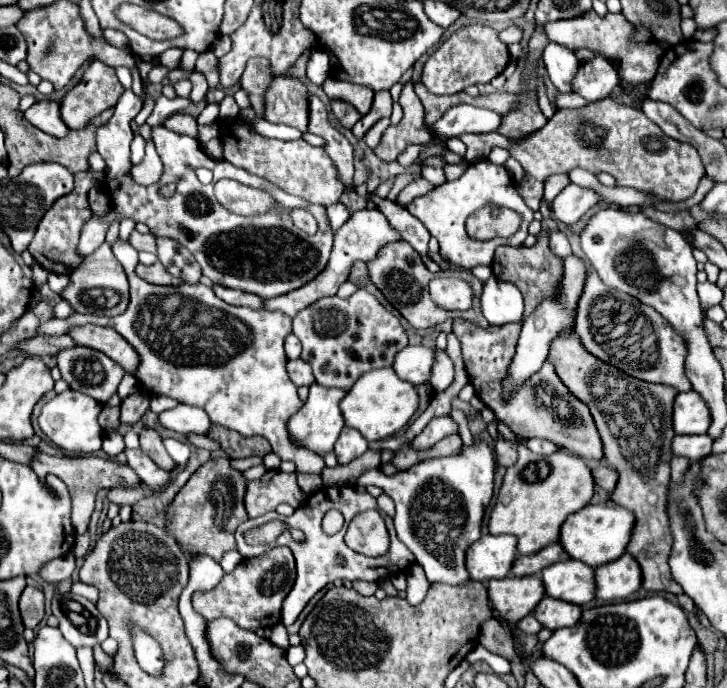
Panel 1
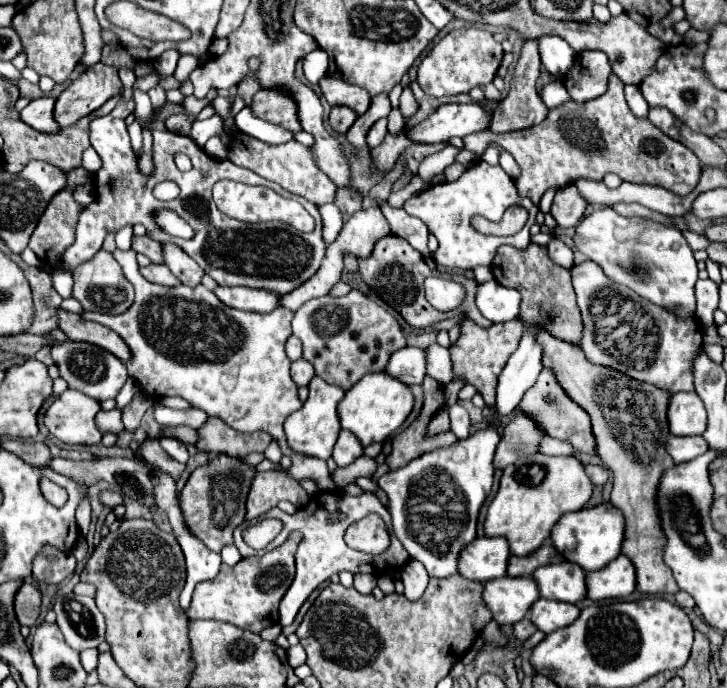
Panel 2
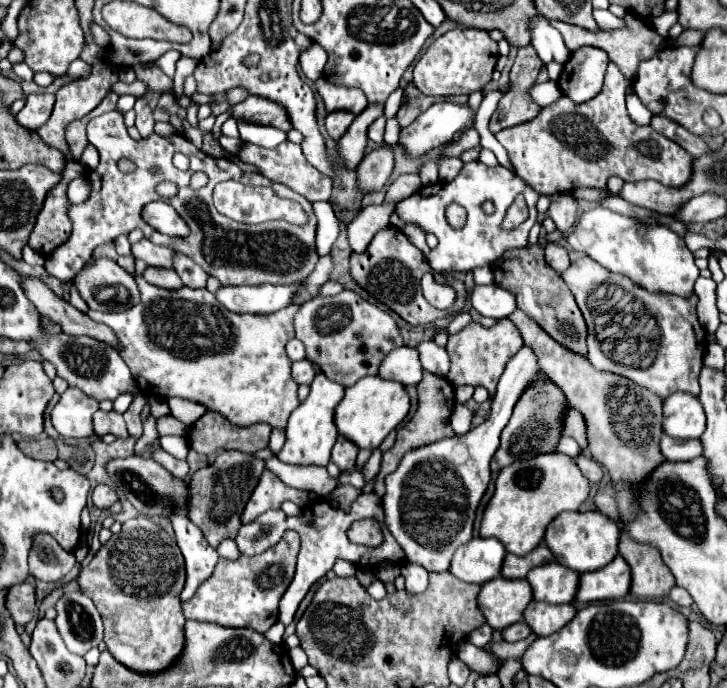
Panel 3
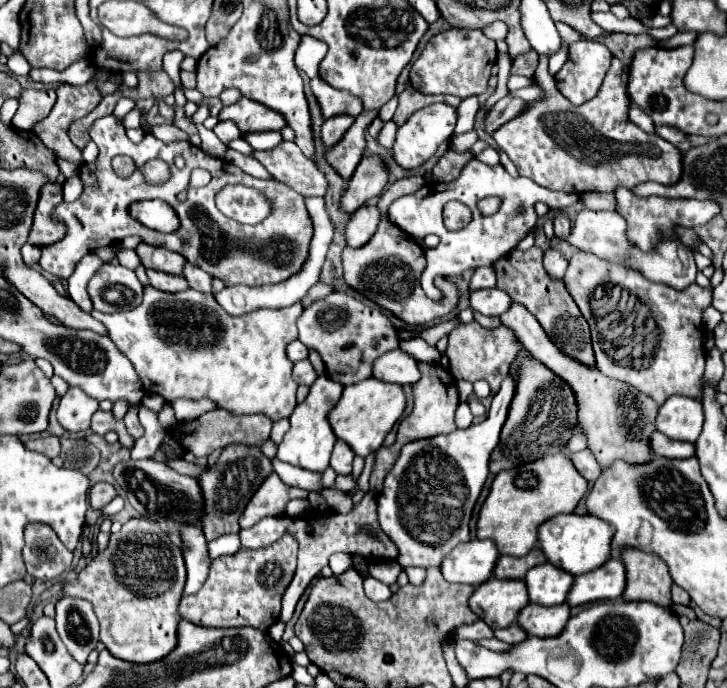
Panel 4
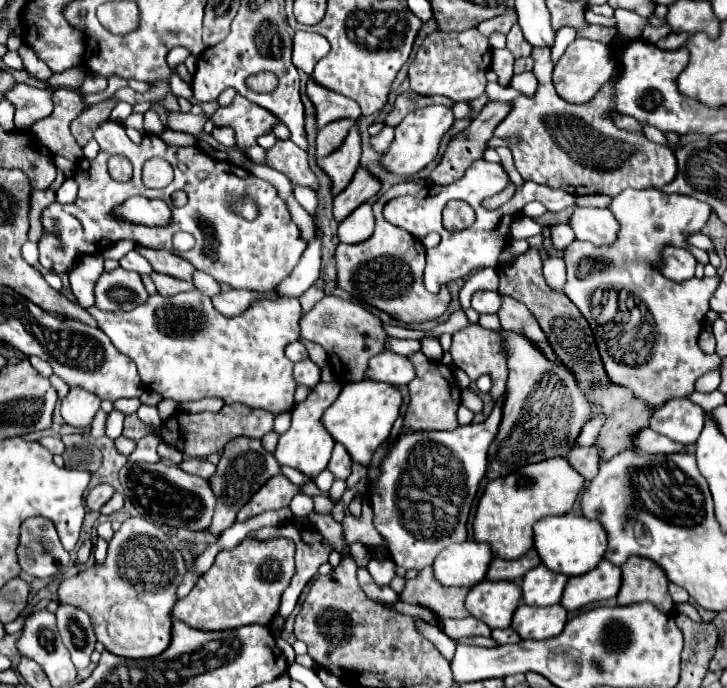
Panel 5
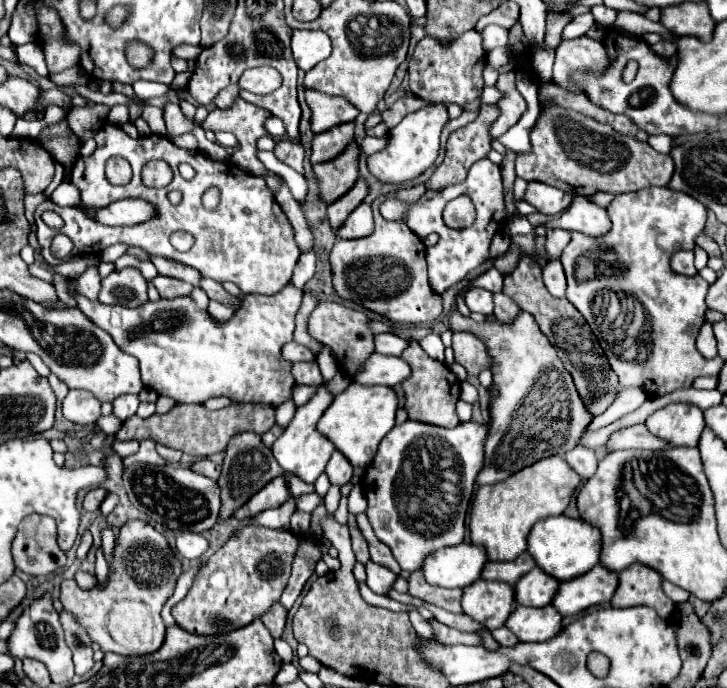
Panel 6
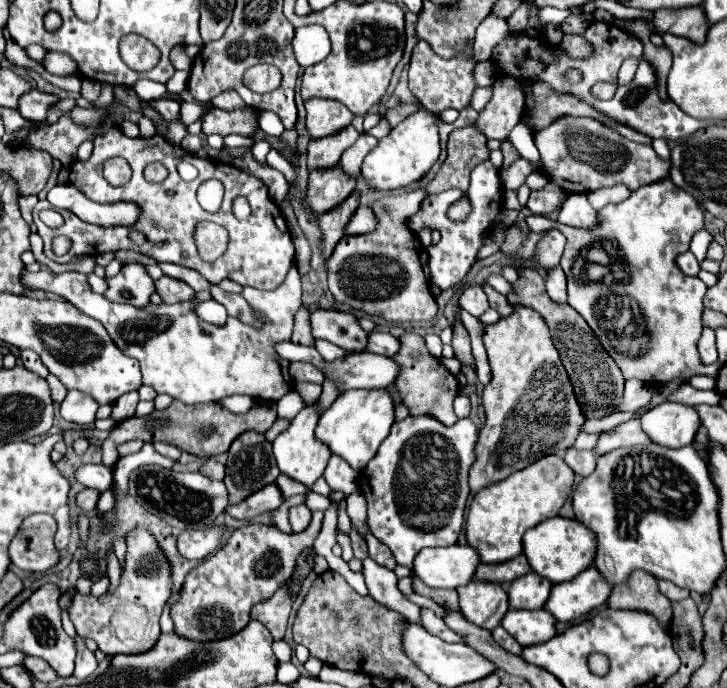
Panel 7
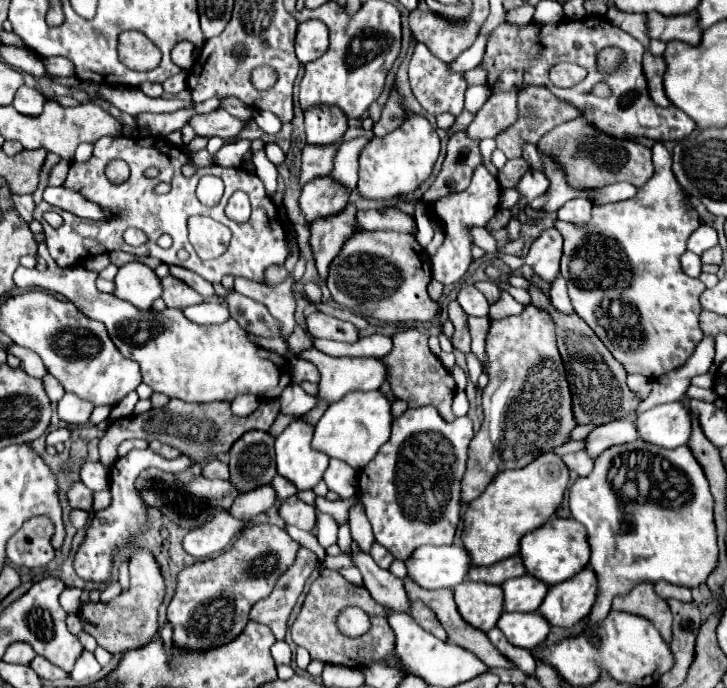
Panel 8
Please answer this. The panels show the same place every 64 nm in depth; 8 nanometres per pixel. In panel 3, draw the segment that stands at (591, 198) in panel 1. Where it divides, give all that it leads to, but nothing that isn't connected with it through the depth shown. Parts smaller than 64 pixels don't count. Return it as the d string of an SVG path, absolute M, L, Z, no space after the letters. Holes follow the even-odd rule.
M572 192L560 194L560 198L550 204L548 216L556 222L558 230L568 230L578 220L578 200L572 196Z

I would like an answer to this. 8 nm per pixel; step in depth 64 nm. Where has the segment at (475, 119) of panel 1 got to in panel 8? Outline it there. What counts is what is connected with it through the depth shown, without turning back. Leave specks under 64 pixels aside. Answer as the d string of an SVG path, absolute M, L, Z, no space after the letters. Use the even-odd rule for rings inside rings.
M410 114L402 126L384 138L372 138L360 154L358 190L364 198L390 200L400 194L412 194L430 174L440 154L440 138L426 116Z

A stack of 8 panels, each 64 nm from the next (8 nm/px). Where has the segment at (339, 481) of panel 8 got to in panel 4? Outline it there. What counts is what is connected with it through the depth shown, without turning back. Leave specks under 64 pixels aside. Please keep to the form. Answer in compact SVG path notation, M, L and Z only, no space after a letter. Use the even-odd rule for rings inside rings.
M336 440L332 458L330 458L330 466L338 472L338 474L350 474L352 472L352 460L354 460L354 452L352 448L344 442L344 440Z

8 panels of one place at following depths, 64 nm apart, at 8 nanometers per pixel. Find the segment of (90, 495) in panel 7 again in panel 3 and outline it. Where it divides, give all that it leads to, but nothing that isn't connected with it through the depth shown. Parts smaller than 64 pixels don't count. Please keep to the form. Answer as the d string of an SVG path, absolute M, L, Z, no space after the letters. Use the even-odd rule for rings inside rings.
M100 484L92 492L92 500L94 500L94 506L98 506L98 508L110 508L118 500L118 496L110 486Z

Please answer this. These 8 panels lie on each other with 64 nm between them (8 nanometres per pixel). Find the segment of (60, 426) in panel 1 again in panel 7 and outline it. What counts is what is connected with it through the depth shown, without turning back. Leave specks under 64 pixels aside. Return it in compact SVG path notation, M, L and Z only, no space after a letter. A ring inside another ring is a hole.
M70 390L68 396L64 398L64 402L60 404L60 414L68 422L92 424L96 420L98 406L100 404L90 394L84 394L84 392L78 392L78 390Z

